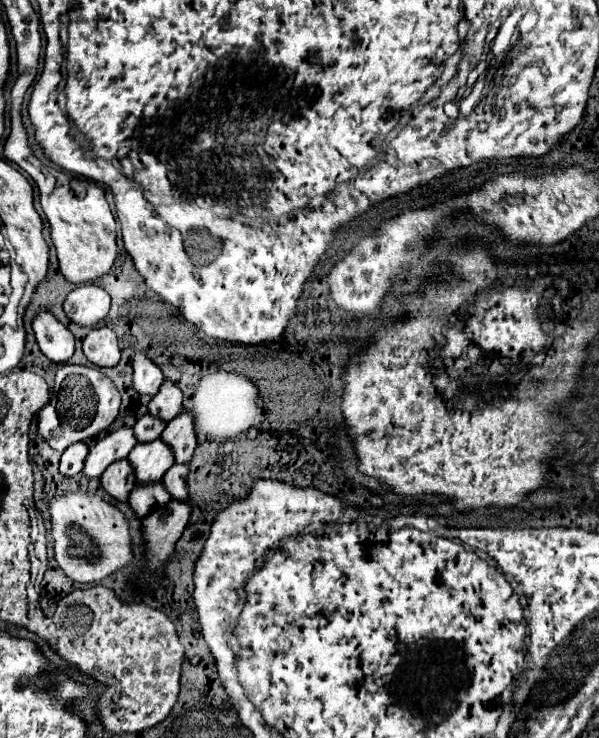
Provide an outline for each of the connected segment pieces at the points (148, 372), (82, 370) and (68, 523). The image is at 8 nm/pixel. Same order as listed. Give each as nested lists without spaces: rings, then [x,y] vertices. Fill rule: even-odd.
[[[138,353],[134,357],[134,389],[140,395],[156,395],[156,391],[160,389],[160,383],[164,383],[164,375],[162,371],[142,353]]]
[[[66,363],[56,373],[54,391],[48,405],[38,415],[38,433],[48,441],[52,449],[64,453],[66,447],[86,439],[96,439],[100,433],[104,433],[118,417],[118,409],[120,393],[100,369]]]
[[[66,493],[60,497],[54,497],[50,501],[50,517],[52,517],[52,535],[54,535],[54,551],[56,551],[56,563],[62,567],[62,571],[76,583],[92,583],[102,581],[116,569],[124,567],[132,561],[132,547],[130,547],[130,533],[128,533],[128,521],[124,515],[112,507],[110,503],[102,501],[96,495],[90,493]],[[80,531],[88,535],[92,547],[98,551],[98,555],[72,555],[72,549],[76,543],[72,541],[70,533]]]

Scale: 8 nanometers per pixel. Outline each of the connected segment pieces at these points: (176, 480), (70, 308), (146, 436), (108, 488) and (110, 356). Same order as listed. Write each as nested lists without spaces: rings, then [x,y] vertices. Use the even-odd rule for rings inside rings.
[[[178,463],[172,465],[170,471],[164,475],[162,483],[172,499],[188,499],[186,477],[188,477],[188,465],[178,465]]]
[[[80,285],[68,293],[64,313],[82,327],[94,327],[106,319],[110,311],[110,295],[98,285]]]
[[[144,415],[144,417],[140,417],[136,421],[134,435],[136,435],[138,443],[150,443],[152,439],[158,439],[162,435],[164,427],[166,427],[164,421],[160,421],[160,419],[152,417],[152,415]]]
[[[126,459],[112,463],[100,477],[102,489],[116,501],[126,501],[130,491],[134,489],[134,471]]]
[[[108,327],[92,329],[84,339],[84,355],[96,367],[116,367],[120,361],[120,349],[114,331]]]

